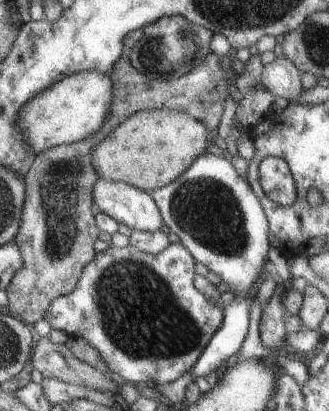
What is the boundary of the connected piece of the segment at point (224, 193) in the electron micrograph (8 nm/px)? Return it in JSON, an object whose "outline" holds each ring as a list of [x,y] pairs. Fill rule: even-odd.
{"outline":[[[206,152],[194,160],[194,164],[188,168],[187,172],[184,172],[183,176],[152,192],[152,197],[160,206],[164,222],[170,231],[179,237],[181,243],[190,250],[196,261],[204,264],[212,273],[220,276],[221,282],[228,286],[229,292],[234,296],[232,302],[225,307],[223,327],[219,332],[216,332],[204,350],[204,355],[200,356],[197,364],[190,372],[194,382],[198,377],[205,378],[210,372],[215,372],[216,368],[227,362],[228,358],[236,355],[244,344],[248,330],[250,330],[250,305],[255,297],[250,298],[248,296],[250,288],[263,278],[265,270],[262,266],[268,261],[268,250],[272,247],[270,224],[264,206],[247,178],[242,178],[242,174],[234,168],[234,164],[230,161],[228,155],[218,157]]]}

